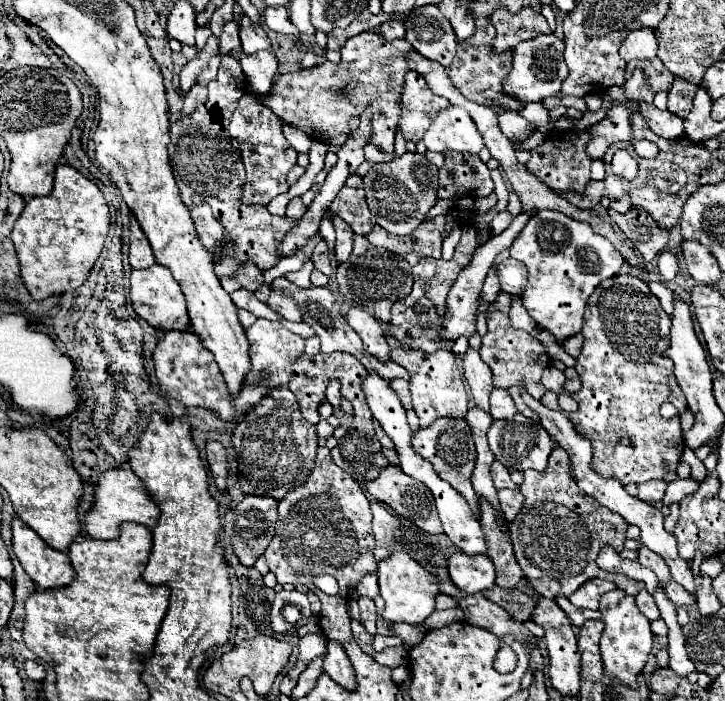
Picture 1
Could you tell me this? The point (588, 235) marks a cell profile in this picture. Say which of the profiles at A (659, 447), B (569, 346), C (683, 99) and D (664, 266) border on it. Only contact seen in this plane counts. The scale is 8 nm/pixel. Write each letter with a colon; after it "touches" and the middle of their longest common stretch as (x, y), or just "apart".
A: touches (589, 297)
B: touches (569, 336)
C: apart
D: apart

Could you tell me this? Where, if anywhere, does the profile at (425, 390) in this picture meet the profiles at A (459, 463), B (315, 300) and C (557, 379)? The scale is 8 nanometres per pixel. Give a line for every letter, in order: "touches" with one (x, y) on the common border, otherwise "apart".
A: touches (442, 416)
B: touches (402, 366)
C: apart

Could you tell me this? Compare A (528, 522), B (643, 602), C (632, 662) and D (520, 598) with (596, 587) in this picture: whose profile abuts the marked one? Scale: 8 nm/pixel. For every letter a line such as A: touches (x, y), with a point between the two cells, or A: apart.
A: touches (592, 578)
B: apart
C: touches (603, 594)
D: apart

